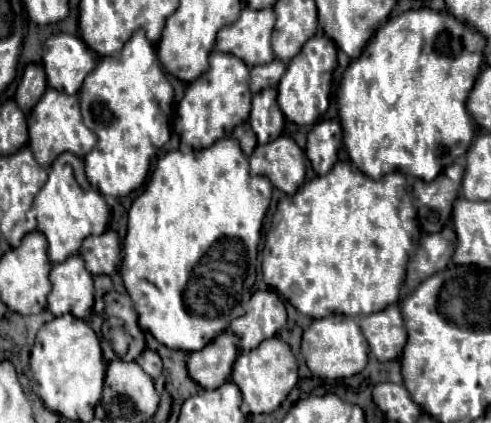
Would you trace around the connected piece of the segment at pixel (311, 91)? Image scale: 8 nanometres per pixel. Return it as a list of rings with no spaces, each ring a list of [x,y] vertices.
[[[313,36],[304,43],[300,53],[290,59],[282,81],[278,83],[278,105],[284,117],[296,125],[313,125],[329,107],[332,80],[336,67],[336,45],[327,36]]]

